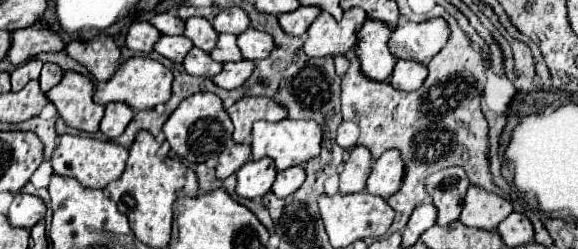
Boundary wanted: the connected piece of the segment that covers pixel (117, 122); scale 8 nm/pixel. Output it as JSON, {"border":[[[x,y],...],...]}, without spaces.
{"border":[[[110,103],[110,105],[106,105],[106,113],[100,121],[100,131],[108,139],[116,139],[118,135],[124,133],[124,129],[132,121],[132,117],[134,117],[134,111],[128,105]]]}

